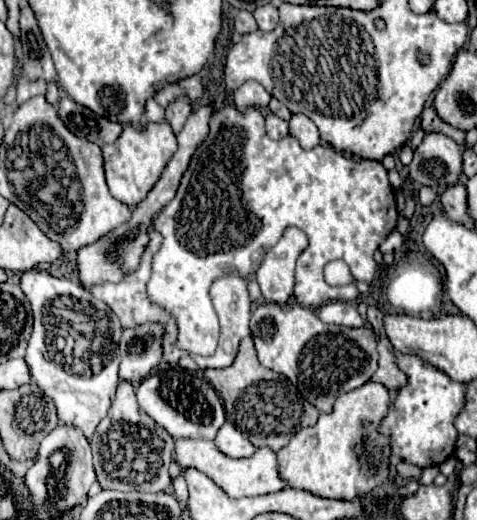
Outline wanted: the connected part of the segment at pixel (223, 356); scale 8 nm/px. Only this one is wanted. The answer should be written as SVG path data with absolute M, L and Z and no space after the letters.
M223 274L217 280L213 280L211 284L211 298L213 298L213 306L217 310L219 322L221 322L221 338L219 338L219 348L211 358L203 358L203 356L193 356L193 360L197 362L197 366L201 370L207 368L227 368L233 364L235 354L237 354L237 346L239 340L243 336L249 336L249 318L251 318L251 300L247 294L247 280L239 274Z

